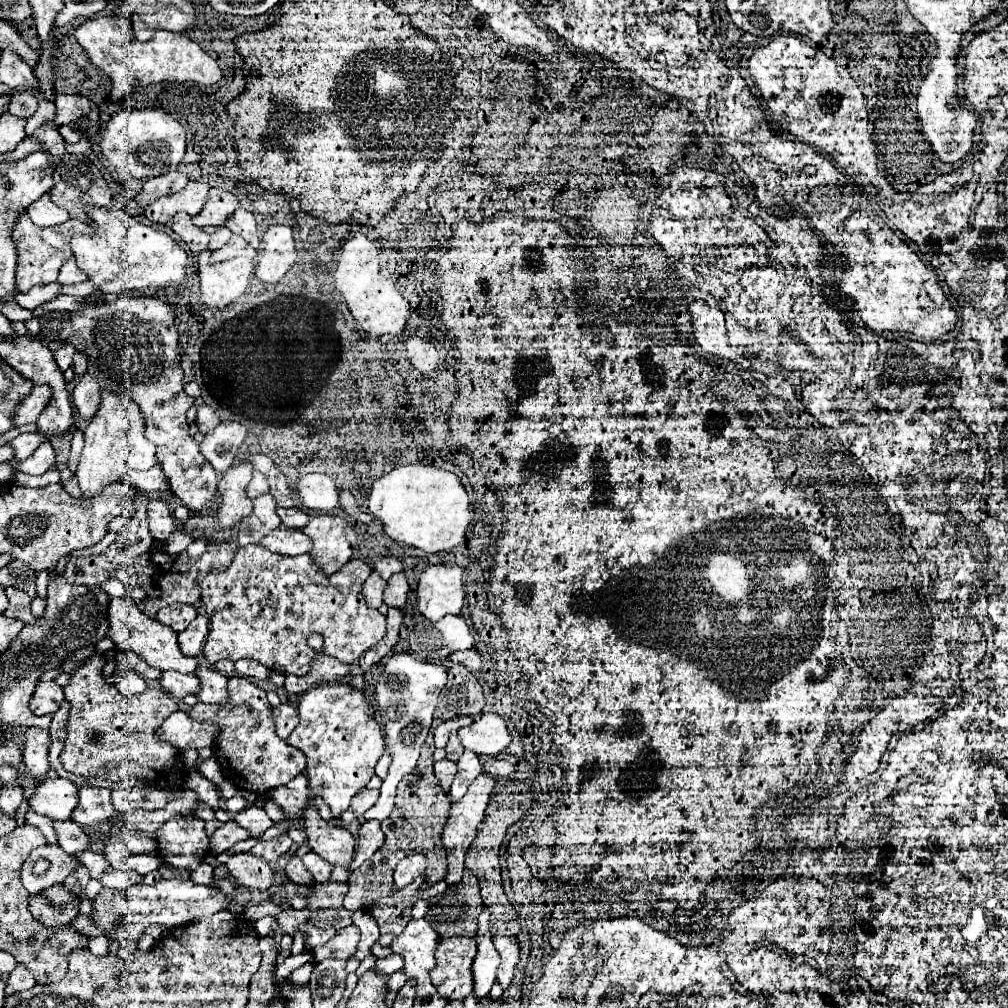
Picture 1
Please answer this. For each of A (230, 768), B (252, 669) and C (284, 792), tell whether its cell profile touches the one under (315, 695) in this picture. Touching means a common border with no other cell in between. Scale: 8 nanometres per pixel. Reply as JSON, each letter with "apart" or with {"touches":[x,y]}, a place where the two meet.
{"A":{"touches":[301,751]},"B":"apart","C":{"touches":[308,784]}}

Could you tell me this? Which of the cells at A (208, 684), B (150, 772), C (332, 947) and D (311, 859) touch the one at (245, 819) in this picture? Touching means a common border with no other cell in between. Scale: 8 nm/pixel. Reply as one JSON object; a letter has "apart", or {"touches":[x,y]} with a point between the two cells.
{"A":"apart","B":"apart","C":"apart","D":"apart"}

